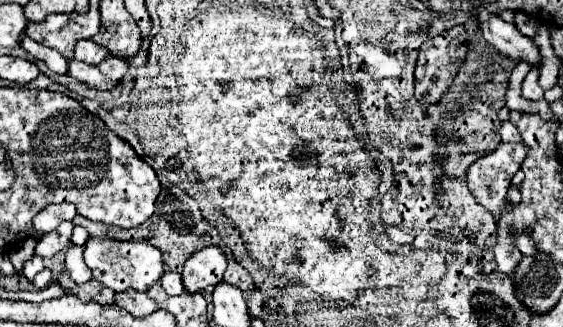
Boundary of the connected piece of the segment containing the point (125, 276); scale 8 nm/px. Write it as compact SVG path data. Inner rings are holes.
M88 237L88 241L84 243L84 263L90 267L92 279L114 291L126 291L126 289L148 291L148 287L160 279L164 269L162 253L148 241L132 243L110 237Z

